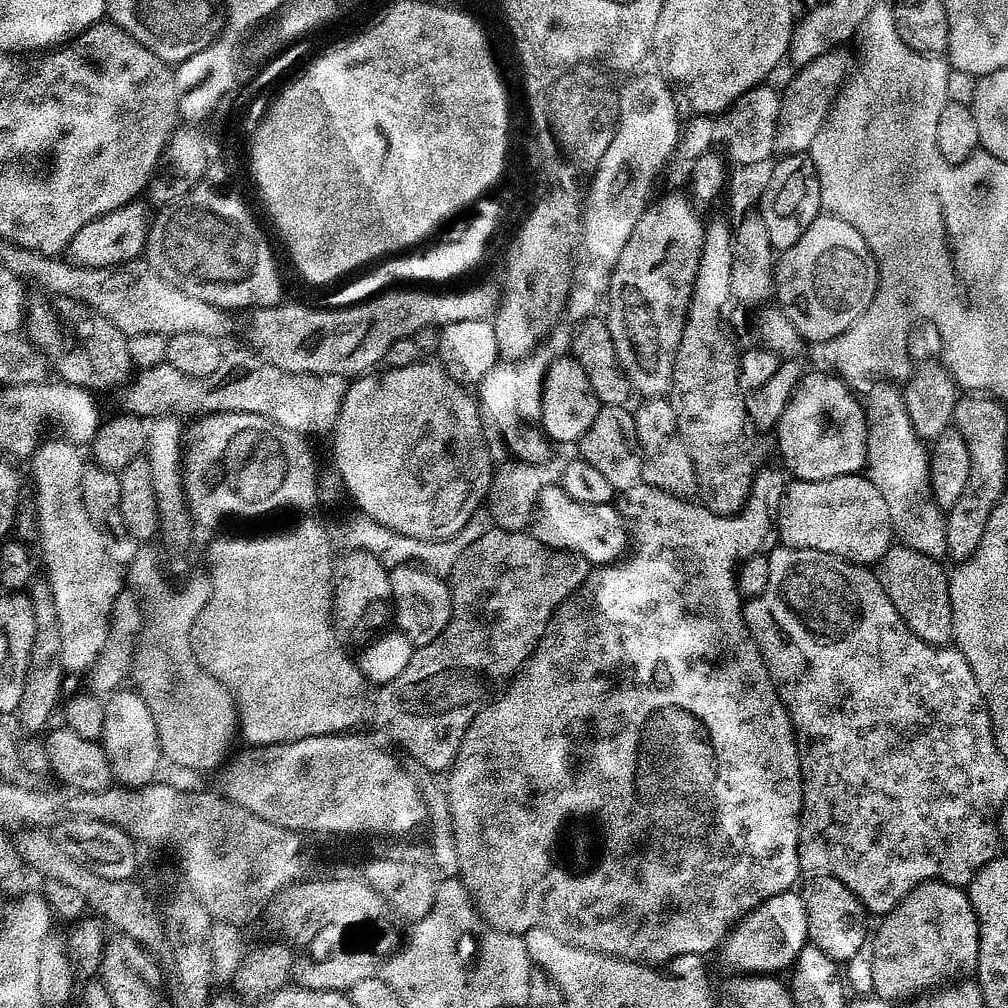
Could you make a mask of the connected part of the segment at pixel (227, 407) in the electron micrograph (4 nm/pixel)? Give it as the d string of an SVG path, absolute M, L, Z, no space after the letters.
M255 351L236 352L225 355L222 366L210 374L210 378L194 378L187 376L182 370L174 370L174 366L165 363L148 371L141 371L140 377L132 384L128 397L124 400L123 411L133 416L148 418L164 418L167 412L196 412L195 414L214 414L216 412L246 412L268 416L278 426L282 426L291 432L307 433L308 426L318 422L324 422L328 426L335 425L344 405L344 396L348 392L349 385L342 376L299 376L286 370L278 370L278 366L267 364Z

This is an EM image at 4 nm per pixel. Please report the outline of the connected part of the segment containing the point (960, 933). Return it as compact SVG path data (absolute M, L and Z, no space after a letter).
M929 882L915 888L900 905L883 917L880 933L875 933L873 989L879 999L911 1002L925 990L935 990L949 982L960 982L977 975L980 966L980 923L967 891L955 884Z

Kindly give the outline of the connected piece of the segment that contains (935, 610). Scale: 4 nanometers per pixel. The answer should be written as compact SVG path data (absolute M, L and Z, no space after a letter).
M892 546L882 561L886 587L900 616L917 636L929 642L935 641L935 636L943 632L951 633L954 622L954 610L950 602L950 572L940 564L943 563L937 557L918 554L918 550L903 546Z

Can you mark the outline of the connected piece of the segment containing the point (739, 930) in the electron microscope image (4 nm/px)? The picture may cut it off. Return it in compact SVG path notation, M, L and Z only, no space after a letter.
M799 891L769 895L763 904L753 908L729 931L728 939L722 945L724 964L733 968L736 974L780 974L776 972L795 965L809 940L808 911L803 895Z

